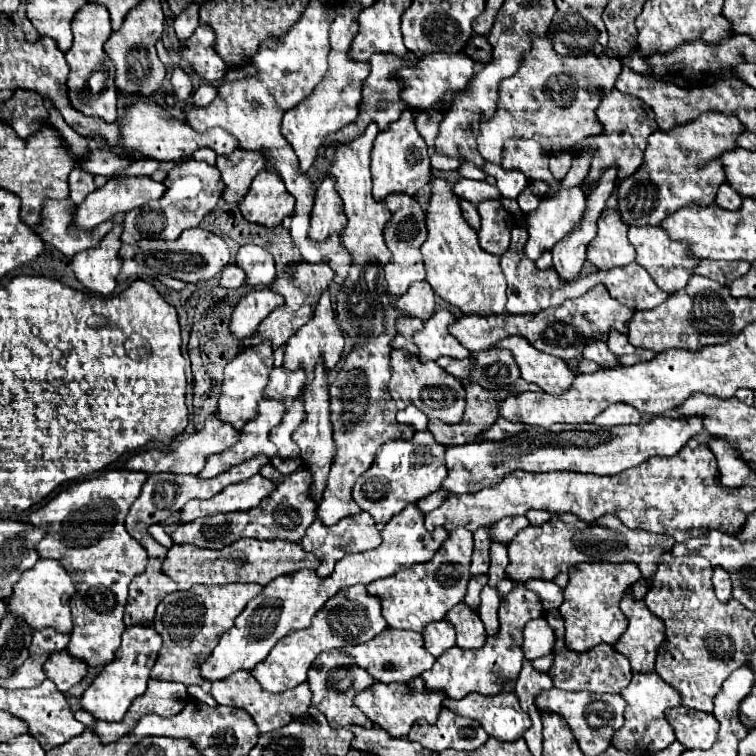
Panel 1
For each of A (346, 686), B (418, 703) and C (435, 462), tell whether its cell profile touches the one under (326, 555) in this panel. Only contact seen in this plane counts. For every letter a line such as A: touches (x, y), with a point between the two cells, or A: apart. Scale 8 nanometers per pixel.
A: apart
B: apart
C: touches (369, 514)

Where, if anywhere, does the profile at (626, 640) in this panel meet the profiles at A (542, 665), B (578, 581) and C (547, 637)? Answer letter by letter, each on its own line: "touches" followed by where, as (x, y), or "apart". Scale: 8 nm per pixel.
A: apart
B: touches (622, 613)
C: apart

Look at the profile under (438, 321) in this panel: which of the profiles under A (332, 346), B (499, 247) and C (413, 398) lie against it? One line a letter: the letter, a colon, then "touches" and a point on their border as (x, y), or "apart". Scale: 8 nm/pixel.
A: apart
B: apart
C: touches (425, 361)

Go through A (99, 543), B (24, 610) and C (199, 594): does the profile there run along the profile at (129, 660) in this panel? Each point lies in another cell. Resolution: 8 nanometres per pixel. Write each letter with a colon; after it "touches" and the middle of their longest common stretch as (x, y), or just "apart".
A: touches (117, 648)
B: apart
C: touches (160, 647)

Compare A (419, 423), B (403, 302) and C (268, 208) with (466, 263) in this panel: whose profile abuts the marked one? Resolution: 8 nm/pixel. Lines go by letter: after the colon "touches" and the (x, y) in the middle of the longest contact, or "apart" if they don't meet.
A: apart
B: touches (431, 287)
C: apart

